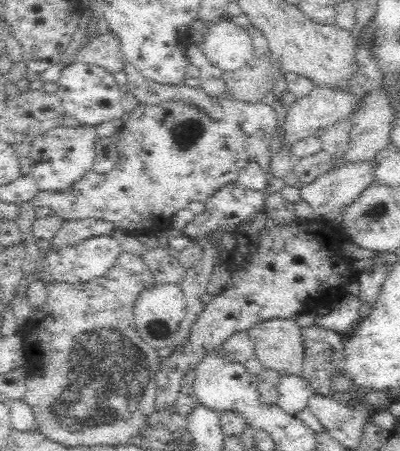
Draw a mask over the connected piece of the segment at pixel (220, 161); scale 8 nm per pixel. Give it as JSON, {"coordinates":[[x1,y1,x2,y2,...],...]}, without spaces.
{"coordinates":[[224,98,224,99,216,99,217,105,221,106,223,111,223,120,216,121,212,120,210,117,206,116,200,109,196,109,196,107,187,107,183,103,174,103,174,101,169,101,167,103,162,103,161,105,142,105,139,104,134,111,128,117,128,120,121,124,121,129,117,134,117,139,115,144,117,145,118,152,118,161,117,164,105,174,99,174,98,172,90,171,85,173,78,179,78,181,72,182,72,185,68,185,68,189,64,189,64,191,38,191,34,197,30,197,28,199,28,204,32,204,34,207,47,207,52,211,54,215,61,217,66,222,67,221,76,221,80,219,86,218,94,218,100,220,110,221,114,224,116,230,120,230,120,222,121,222,121,211,120,211,120,203,124,203,124,217,130,213,130,203,134,205,136,203,136,209,138,209,138,213,146,213,148,211,148,217,152,217,152,219,148,219,148,221,152,221,150,225,154,227,154,223,160,219,162,221,163,228,171,228,171,218,174,213,178,213,180,209,184,209,190,201,199,201,204,204,211,198,222,186,228,185,228,183,232,183,232,181,236,180,236,175,238,175,238,171,248,163,249,155,248,155,248,137,252,135,252,133,256,133,256,129,262,125,262,121,264,121,264,117,266,115,262,115,262,111,258,111,256,109,257,104,245,104,244,102,235,101,234,99]]}

